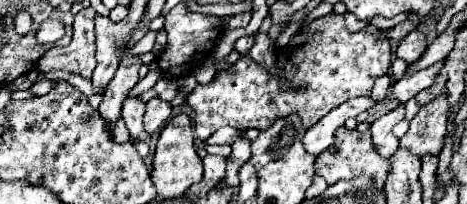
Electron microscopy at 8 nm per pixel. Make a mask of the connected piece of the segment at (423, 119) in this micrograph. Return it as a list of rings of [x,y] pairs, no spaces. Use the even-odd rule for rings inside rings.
[[[432,100],[422,106],[416,118],[410,122],[408,132],[400,138],[400,146],[408,148],[414,156],[422,158],[426,154],[438,156],[444,148],[444,138],[448,134],[448,100]]]

